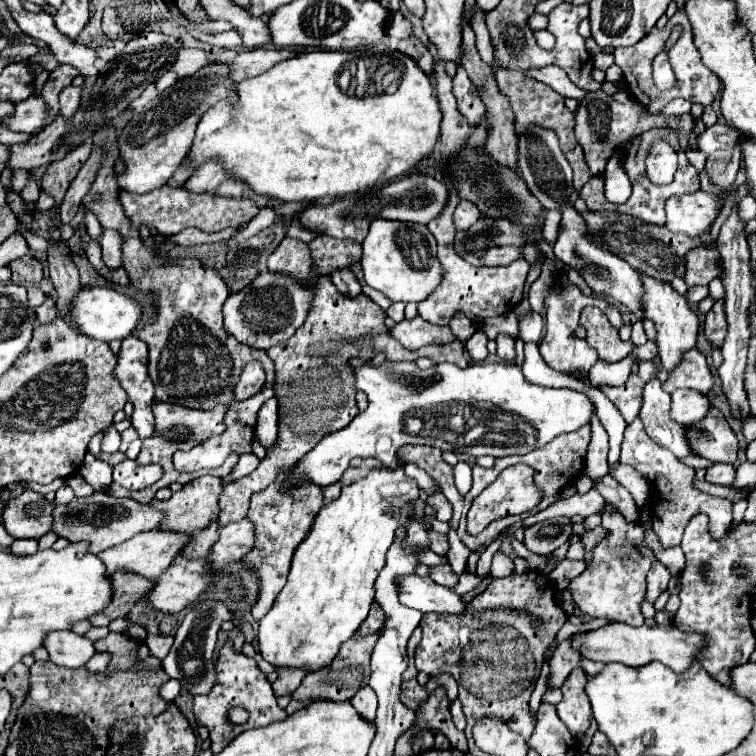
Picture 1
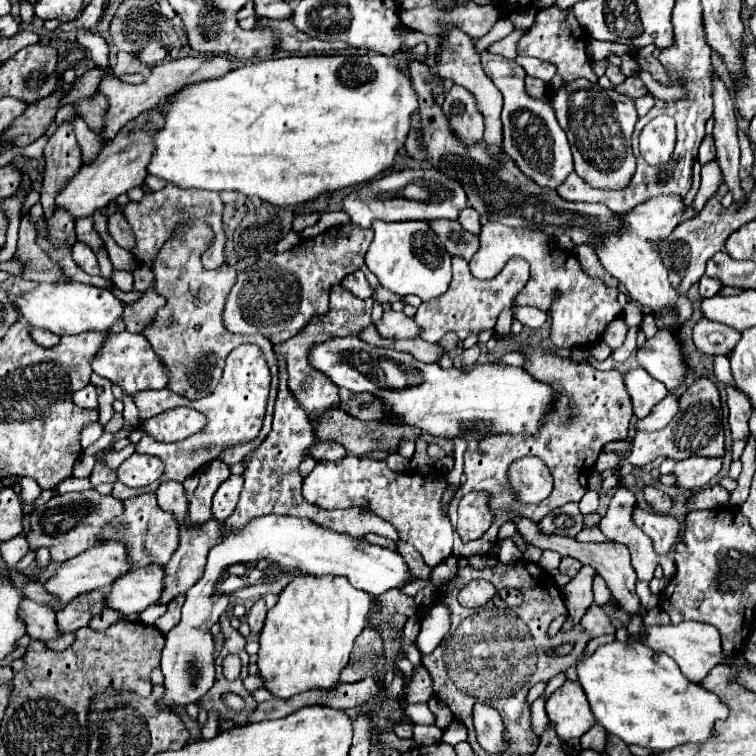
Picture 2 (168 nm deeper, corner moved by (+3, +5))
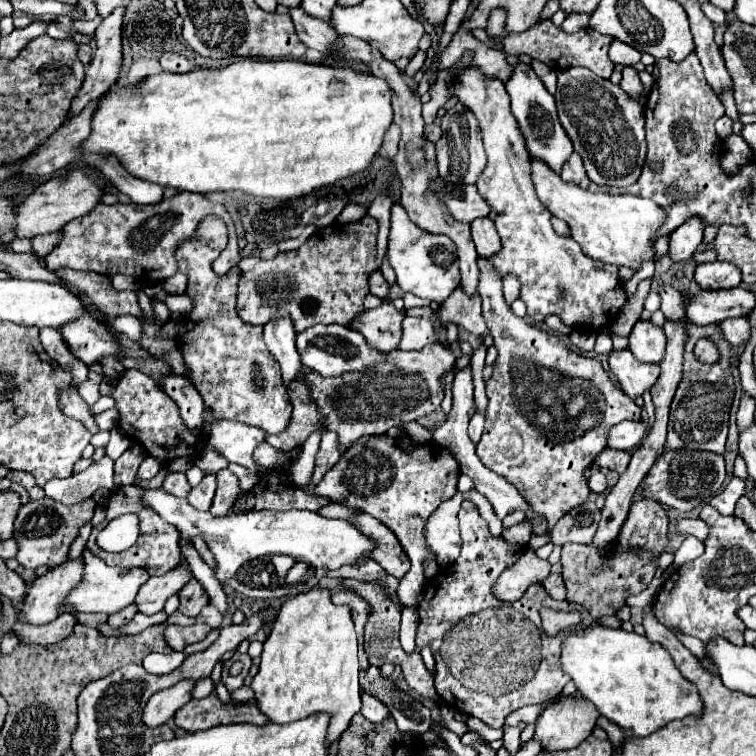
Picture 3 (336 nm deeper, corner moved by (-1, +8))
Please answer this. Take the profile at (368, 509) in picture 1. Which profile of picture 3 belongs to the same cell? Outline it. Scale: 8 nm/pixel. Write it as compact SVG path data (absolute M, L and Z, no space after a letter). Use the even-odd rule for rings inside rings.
M326 589L300 593L282 605L282 611L264 643L260 671L252 679L258 709L272 723L290 723L310 713L332 713L328 725L330 747L360 711L358 643L350 609L332 605Z

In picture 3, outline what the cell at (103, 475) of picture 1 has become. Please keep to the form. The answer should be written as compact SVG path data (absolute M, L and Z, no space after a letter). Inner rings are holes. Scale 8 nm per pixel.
M90 371L86 383L80 387L80 395L84 397L84 401L86 401L90 407L100 399L100 383L102 383L102 379L104 379L102 373Z

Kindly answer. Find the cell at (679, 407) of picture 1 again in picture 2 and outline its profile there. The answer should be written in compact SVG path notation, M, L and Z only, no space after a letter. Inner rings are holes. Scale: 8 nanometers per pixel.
M668 394L662 402L658 402L654 406L654 410L644 418L644 420L638 420L636 422L636 428L638 430L662 430L670 418L674 418L674 414L678 414L678 394Z

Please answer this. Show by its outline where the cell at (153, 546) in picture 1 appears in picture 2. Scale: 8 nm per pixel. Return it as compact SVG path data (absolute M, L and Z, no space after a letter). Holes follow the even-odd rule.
M108 540L108 542L102 542L94 548L88 548L86 552L66 560L64 564L60 564L58 572L44 584L44 588L50 592L50 594L56 594L60 598L60 604L54 606L54 608L64 608L72 598L84 594L84 592L92 592L92 590L102 590L106 592L114 580L118 580L122 574L130 572L134 568L134 564L130 562L130 556L128 556L128 550L126 550L126 544L124 542L114 542L114 540Z

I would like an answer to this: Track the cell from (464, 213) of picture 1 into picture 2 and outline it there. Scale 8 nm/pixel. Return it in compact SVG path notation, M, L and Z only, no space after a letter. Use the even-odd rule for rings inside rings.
M474 208L462 210L462 214L458 214L458 222L472 234L480 232L480 214Z

